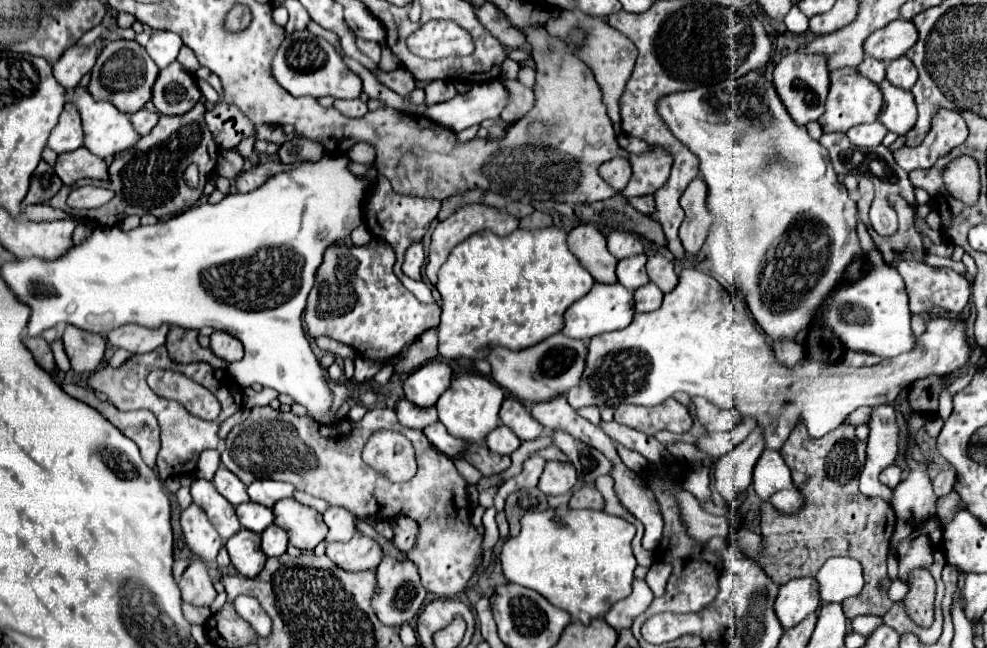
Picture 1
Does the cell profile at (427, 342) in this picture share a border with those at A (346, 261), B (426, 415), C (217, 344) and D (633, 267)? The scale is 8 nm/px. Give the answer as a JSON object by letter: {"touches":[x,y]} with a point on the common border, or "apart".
{"A":{"touches":[422,333]},"B":"apart","C":"apart","D":"apart"}

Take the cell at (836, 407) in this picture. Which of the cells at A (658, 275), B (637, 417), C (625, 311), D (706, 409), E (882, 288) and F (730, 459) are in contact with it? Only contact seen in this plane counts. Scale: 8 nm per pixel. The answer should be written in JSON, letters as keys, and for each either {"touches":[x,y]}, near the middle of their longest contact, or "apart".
{"A":{"touches":[673,288]},"B":{"touches":[643,405]},"C":{"touches":[612,331]},"D":{"touches":[717,406]},"E":{"touches":[903,352]},"F":{"touches":[762,435]}}

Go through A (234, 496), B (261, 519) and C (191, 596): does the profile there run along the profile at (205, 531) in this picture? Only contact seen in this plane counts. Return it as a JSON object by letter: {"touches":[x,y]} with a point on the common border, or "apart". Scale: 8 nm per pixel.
{"A":"apart","B":"apart","C":{"touches":[200,560]}}

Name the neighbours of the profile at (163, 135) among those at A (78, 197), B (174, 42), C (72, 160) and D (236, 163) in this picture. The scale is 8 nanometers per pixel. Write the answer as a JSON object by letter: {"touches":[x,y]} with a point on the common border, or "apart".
{"A":{"touches":[104,203]},"B":"apart","C":{"touches":[107,174]},"D":{"touches":[217,160]}}

